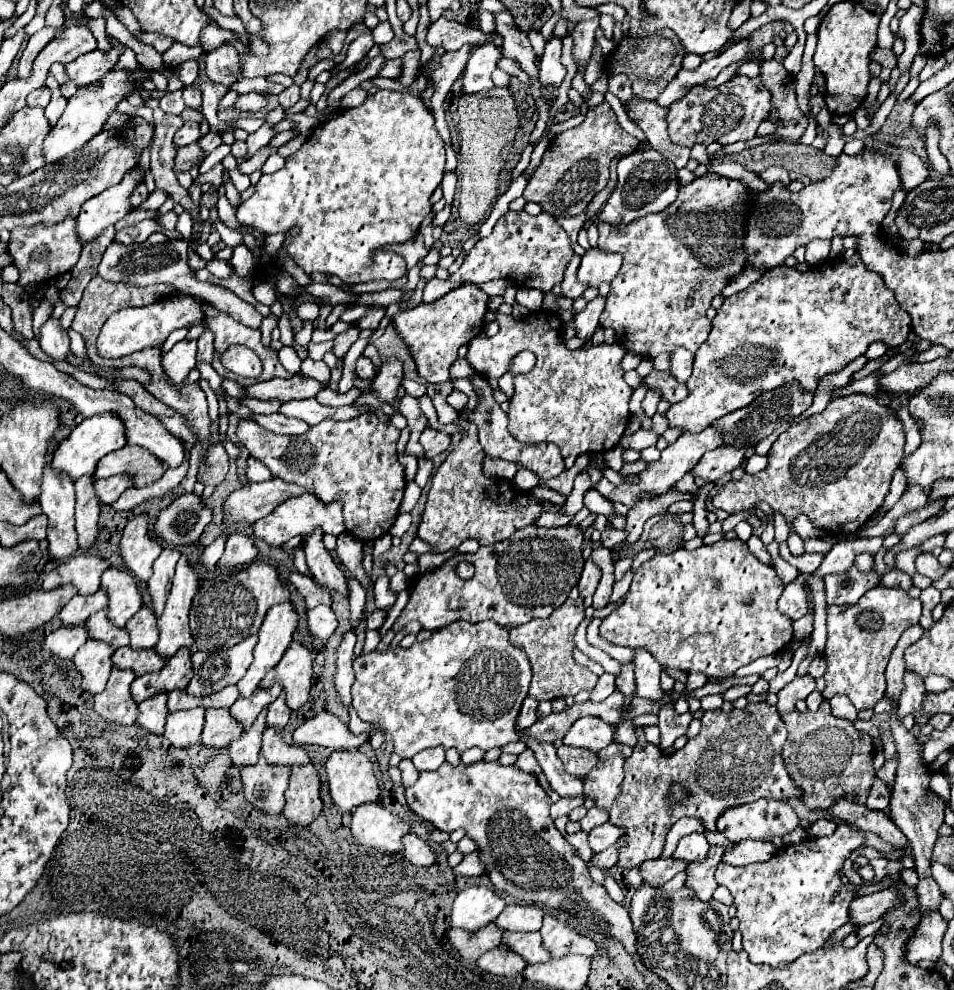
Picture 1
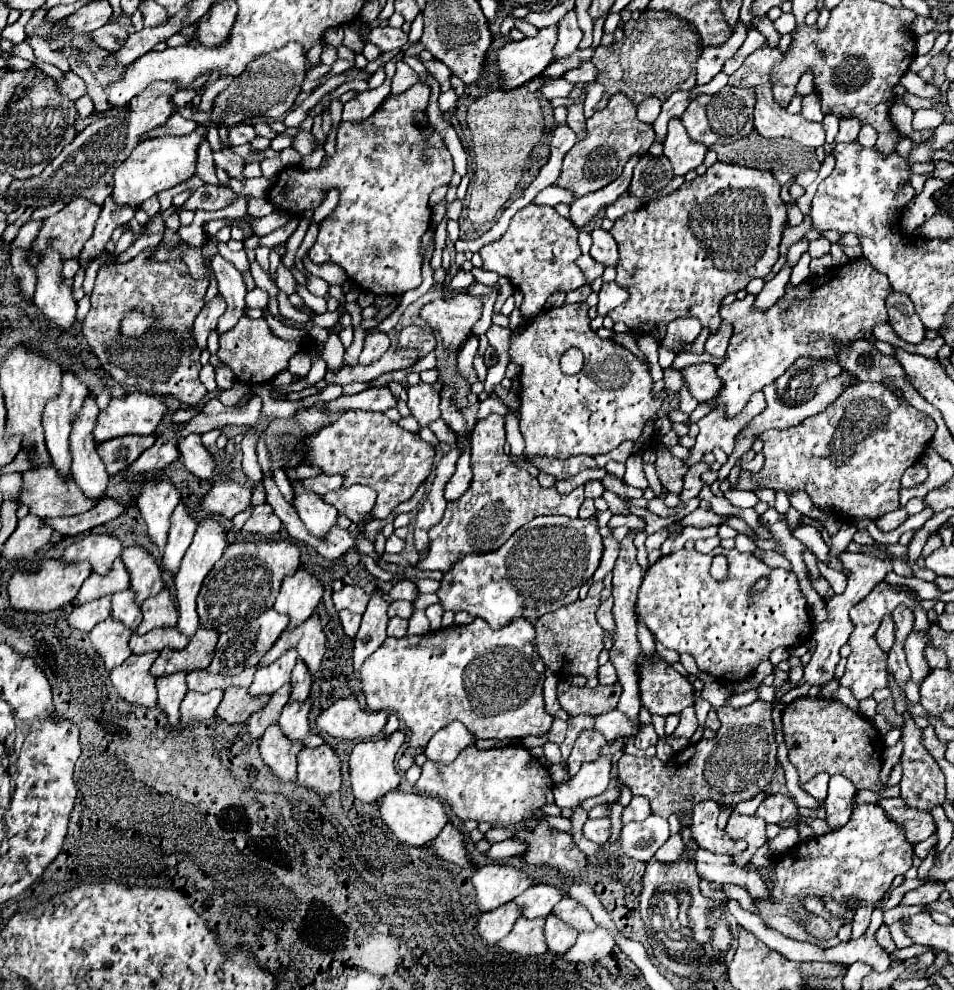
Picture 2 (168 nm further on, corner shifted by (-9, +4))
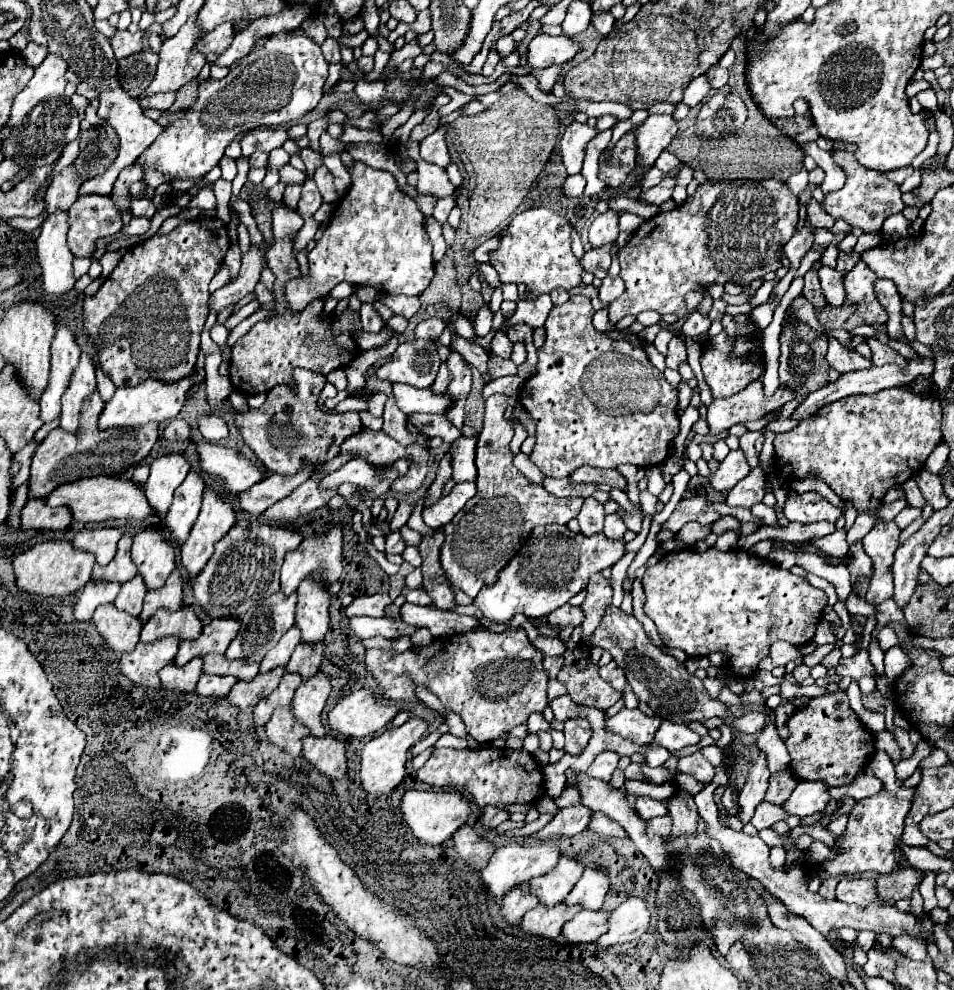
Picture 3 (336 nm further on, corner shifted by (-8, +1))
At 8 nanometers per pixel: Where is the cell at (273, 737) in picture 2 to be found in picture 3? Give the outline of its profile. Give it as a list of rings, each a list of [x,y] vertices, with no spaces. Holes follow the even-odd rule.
[[[276,708],[272,718],[266,724],[266,736],[270,740],[270,744],[282,748],[284,752],[288,752],[290,756],[298,758],[300,750],[302,750],[302,738],[308,736],[306,726],[298,724],[296,718],[288,708]]]

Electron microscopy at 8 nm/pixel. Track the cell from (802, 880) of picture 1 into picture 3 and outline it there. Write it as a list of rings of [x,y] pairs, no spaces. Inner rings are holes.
[[[876,750],[872,760],[868,762],[868,766],[884,782],[884,792],[856,802],[854,810],[850,812],[844,834],[838,836],[838,842],[832,848],[836,852],[836,858],[828,860],[820,866],[812,866],[812,868],[806,866],[804,872],[808,872],[806,874],[808,880],[820,878],[820,882],[824,882],[824,880],[840,876],[840,874],[860,874],[860,872],[868,872],[868,870],[874,870],[878,874],[888,874],[888,872],[904,868],[902,862],[898,860],[898,856],[900,856],[898,840],[904,830],[904,816],[908,816],[908,808],[912,806],[914,788],[902,786],[902,782],[896,778],[894,764],[884,750]]]

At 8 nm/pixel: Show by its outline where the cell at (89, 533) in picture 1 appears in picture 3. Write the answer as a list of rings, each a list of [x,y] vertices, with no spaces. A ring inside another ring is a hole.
[[[88,354],[80,356],[78,368],[72,374],[70,386],[62,396],[62,416],[60,416],[60,428],[78,434],[80,430],[80,408],[84,402],[88,402],[88,396],[96,390],[96,378],[94,378],[94,362]]]

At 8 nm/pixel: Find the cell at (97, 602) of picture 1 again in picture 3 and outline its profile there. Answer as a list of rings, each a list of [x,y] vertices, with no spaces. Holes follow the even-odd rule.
[[[122,536],[114,560],[108,566],[96,564],[92,572],[92,580],[112,580],[118,584],[132,580],[132,576],[136,576],[136,566],[130,560],[130,544],[132,544],[132,536]]]

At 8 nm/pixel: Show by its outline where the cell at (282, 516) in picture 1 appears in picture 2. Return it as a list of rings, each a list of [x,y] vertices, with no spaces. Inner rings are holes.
[[[353,485],[353,487],[341,487],[339,491],[329,491],[323,495],[323,501],[337,507],[341,515],[347,515],[353,523],[359,523],[375,505],[377,493],[369,487]]]

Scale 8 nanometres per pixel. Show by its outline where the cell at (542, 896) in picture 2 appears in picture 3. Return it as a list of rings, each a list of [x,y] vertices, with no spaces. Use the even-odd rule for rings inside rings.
[[[560,856],[560,862],[550,874],[530,882],[532,894],[538,898],[540,904],[552,908],[566,898],[572,886],[580,880],[582,870],[584,868],[580,868],[580,864],[572,856]]]

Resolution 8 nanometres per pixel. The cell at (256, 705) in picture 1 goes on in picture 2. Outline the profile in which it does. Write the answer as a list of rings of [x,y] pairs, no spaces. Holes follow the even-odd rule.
[[[289,649],[271,665],[257,667],[257,673],[249,687],[249,693],[253,693],[253,695],[275,693],[281,685],[289,683],[289,675],[293,671],[295,661],[297,661],[297,649]]]

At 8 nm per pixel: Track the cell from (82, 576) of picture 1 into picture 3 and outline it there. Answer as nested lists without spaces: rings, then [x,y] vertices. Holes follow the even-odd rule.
[[[96,528],[96,530],[82,530],[74,536],[72,546],[80,548],[84,552],[92,552],[96,556],[96,562],[100,566],[106,566],[114,554],[116,544],[120,540],[120,530],[116,528]]]

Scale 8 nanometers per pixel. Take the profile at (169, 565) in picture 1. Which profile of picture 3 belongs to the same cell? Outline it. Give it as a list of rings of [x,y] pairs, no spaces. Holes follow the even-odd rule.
[[[190,470],[182,486],[176,488],[174,502],[164,520],[164,528],[170,532],[170,536],[178,546],[182,546],[184,540],[188,540],[192,522],[196,522],[196,516],[200,512],[202,494],[204,494],[204,478],[200,476],[200,472]]]

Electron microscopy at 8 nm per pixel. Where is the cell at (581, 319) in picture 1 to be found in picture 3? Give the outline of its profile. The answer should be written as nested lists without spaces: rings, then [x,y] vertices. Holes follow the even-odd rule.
[[[606,276],[602,280],[602,286],[600,286],[600,300],[602,300],[602,304],[608,306],[608,304],[612,304],[612,300],[616,300],[622,294],[624,294],[624,282],[622,282],[622,278],[610,278],[610,276]]]

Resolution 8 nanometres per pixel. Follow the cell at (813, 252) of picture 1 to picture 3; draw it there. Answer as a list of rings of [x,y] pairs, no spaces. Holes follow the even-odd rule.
[[[816,260],[814,264],[812,264],[812,268],[806,272],[806,276],[804,276],[804,280],[806,280],[806,284],[804,284],[804,296],[814,304],[814,308],[822,308],[822,304],[824,304],[824,294],[822,294],[822,288],[820,288],[820,280],[818,280],[818,270],[820,270],[820,260]]]

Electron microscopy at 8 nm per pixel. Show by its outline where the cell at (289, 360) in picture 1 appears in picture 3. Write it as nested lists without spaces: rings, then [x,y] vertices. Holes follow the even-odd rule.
[[[296,368],[296,372],[292,372],[292,384],[278,384],[268,392],[266,402],[258,410],[248,410],[236,416],[236,426],[246,444],[270,472],[288,476],[300,472],[304,464],[328,462],[340,452],[342,440],[362,428],[358,412],[330,416],[318,408],[318,397],[325,383],[324,375]]]

